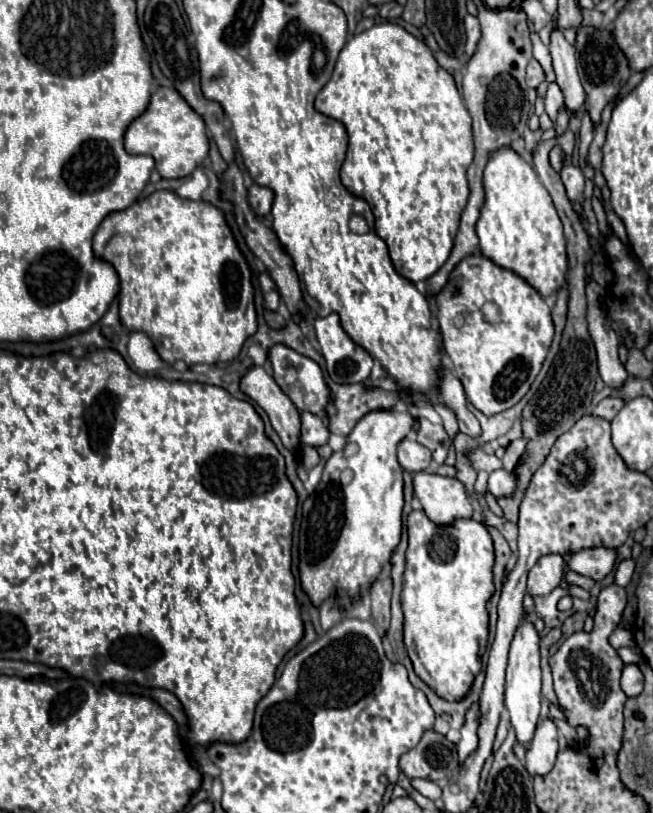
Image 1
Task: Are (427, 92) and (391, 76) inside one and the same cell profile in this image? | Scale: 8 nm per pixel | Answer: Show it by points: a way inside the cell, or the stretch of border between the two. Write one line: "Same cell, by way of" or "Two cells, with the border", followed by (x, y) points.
Same cell, by way of (410, 78)

